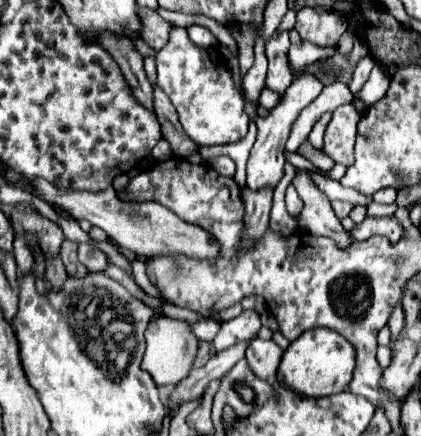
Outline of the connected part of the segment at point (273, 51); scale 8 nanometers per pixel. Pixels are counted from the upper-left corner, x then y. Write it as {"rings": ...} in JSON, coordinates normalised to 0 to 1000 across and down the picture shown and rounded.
{"rings":[[[670,69],[660,83],[646,83],[632,101],[632,128],[637,128],[637,174],[632,174],[632,202],[675,216],[675,206],[694,188],[694,170],[684,161],[684,69]]]}

